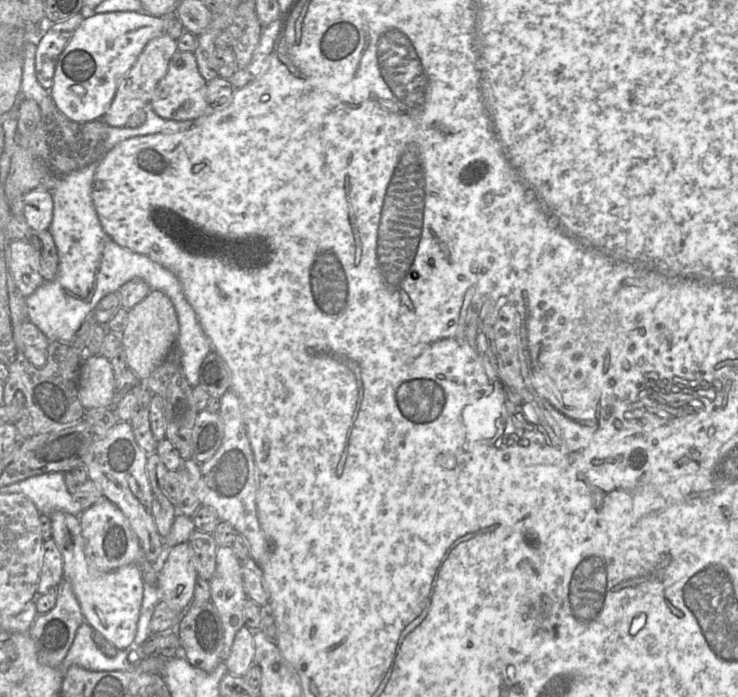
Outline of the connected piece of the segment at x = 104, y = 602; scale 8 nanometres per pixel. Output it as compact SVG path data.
M56 511L49 518L52 538L63 557L63 578L71 583L84 621L118 650L129 648L135 639L143 599L144 581L138 565L131 563L109 572L100 572L89 567L84 552L84 538L79 516Z

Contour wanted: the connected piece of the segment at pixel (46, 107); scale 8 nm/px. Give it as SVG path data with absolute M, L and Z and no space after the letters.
M32 42L25 43L24 63L22 68L21 94L24 98L34 100L40 108L42 116L58 110L50 91L46 90L38 82L36 76L36 49L37 45Z

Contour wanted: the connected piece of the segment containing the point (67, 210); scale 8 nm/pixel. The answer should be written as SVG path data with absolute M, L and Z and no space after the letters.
M146 108L146 114L146 121L140 127L107 127L108 145L104 150L102 147L100 157L69 175L55 190L52 190L54 207L49 230L57 248L59 269L54 281L44 282L26 298L28 320L50 341L57 340L71 344L78 329L92 315L103 297L116 292L127 281L140 278L151 290L159 290L166 294L174 305L179 321L179 336L175 347L179 351L186 380L193 388L200 384L200 367L204 358L214 349L198 315L186 298L179 279L170 269L153 258L135 253L114 242L103 230L91 196L94 175L100 161L118 143L133 137L180 132L191 128L195 123L163 119L151 108Z

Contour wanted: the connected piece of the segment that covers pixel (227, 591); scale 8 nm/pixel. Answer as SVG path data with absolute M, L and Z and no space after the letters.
M220 545L216 551L216 568L209 581L211 601L222 621L224 645L222 662L228 658L236 633L244 624L244 604L247 597L242 582L240 560L231 545Z

